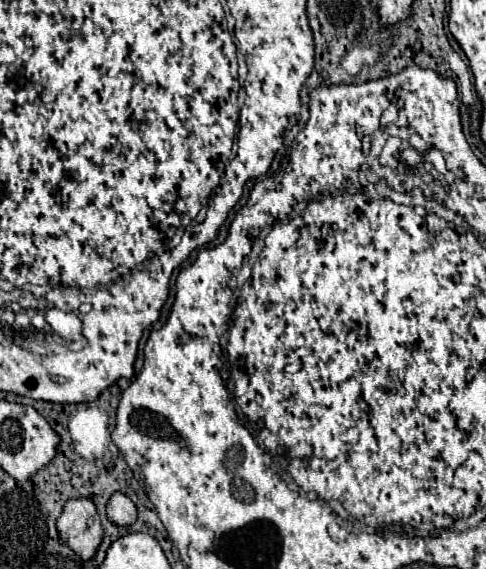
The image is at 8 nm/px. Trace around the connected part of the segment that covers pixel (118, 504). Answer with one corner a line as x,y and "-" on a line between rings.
114,493
106,505
108,519
116,525
130,525
136,521
136,505
124,495
124,493

